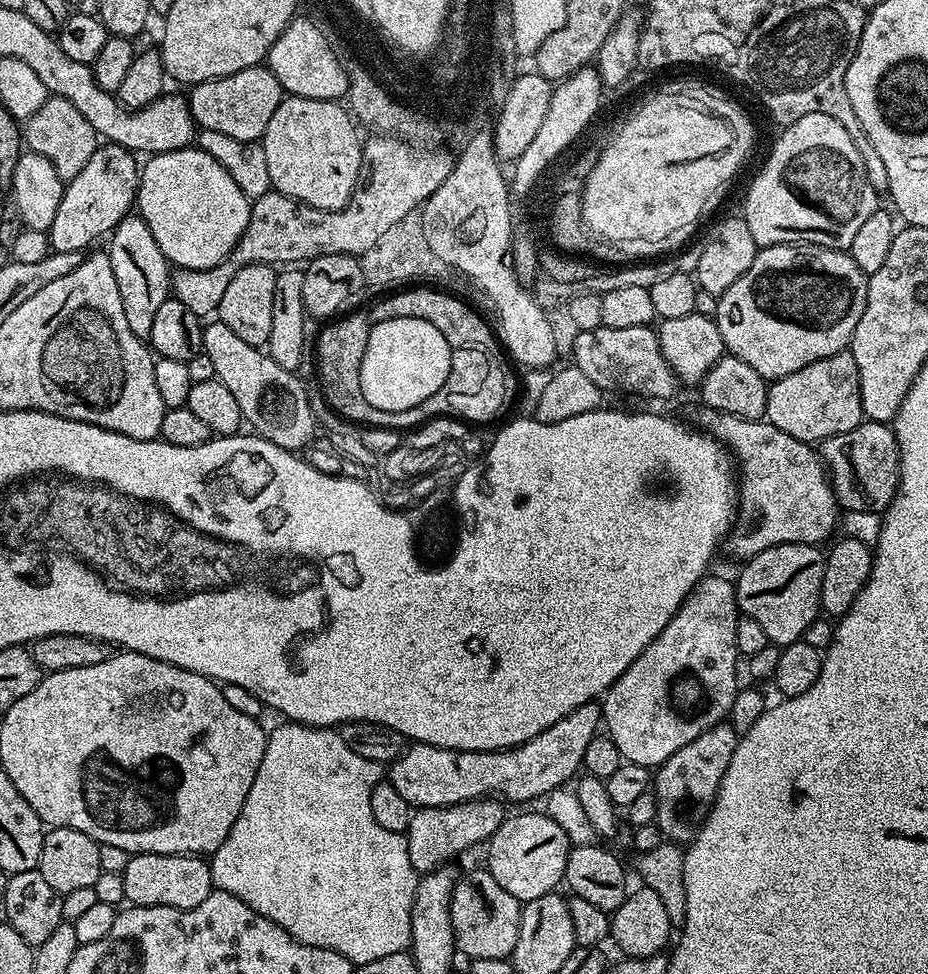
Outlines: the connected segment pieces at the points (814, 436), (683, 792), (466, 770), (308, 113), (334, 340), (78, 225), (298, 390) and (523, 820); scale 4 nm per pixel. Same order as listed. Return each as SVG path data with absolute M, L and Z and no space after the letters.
M845 350L830 358L810 362L810 366L802 366L802 370L786 374L786 378L771 381L764 414L768 423L778 426L778 430L786 430L786 434L809 442L854 430L854 426L865 419L858 362L854 362L851 351Z
M725 722L716 724L710 730L698 734L694 742L686 742L678 754L670 754L666 762L655 769L654 795L656 798L655 823L660 828L660 835L665 841L679 846L687 845L700 833L700 827L716 803L718 786L734 750L738 733L732 725Z
M593 702L578 706L570 715L563 716L558 722L554 722L554 726L542 730L542 734L530 738L530 742L518 748L505 748L498 752L460 752L413 743L405 747L404 753L398 759L392 761L386 772L386 780L394 786L394 790L398 790L398 794L402 794L402 798L406 798L406 802L412 805L413 809L445 808L467 800L488 798L493 794L498 794L499 799L504 802L513 800L516 804L524 804L527 800L536 800L539 796L544 798L556 789L563 789L568 784L567 780L571 781L581 771L586 750L598 735L601 724L601 705Z
M285 95L278 110L274 110L274 115L270 117L270 126L266 126L262 137L272 188L309 209L338 211L346 207L361 183L360 163L362 166L366 160L362 151L362 137L356 133L356 128L358 129L357 121L343 103Z
M356 310L351 314L341 315L333 319L324 329L319 329L315 348L314 369L320 379L320 392L324 400L337 412L337 417L358 425L368 425L372 414L378 406L370 406L366 402L366 394L362 394L360 371L362 370L362 354L366 350L366 342L370 338L373 321L363 311Z
M101 143L90 162L78 174L78 178L67 181L62 194L62 202L58 202L58 214L54 214L54 222L48 227L48 242L53 252L79 252L87 249L87 244L95 242L99 236L107 237L112 229L119 226L125 216L133 211L136 202L136 187L140 184L140 168L137 157L121 144Z
M218 318L204 324L202 350L210 362L214 362L216 379L230 390L230 394L234 394L238 410L242 410L245 421L249 425L252 423L259 435L288 451L300 452L313 443L317 435L316 420L308 392L296 372L279 366L264 348L242 342L242 338L238 338L238 334Z
M543 811L524 812L521 816L509 815L498 826L498 830L487 841L488 864L486 871L502 886L502 890L510 890L514 898L527 902L534 898L542 898L542 894L553 891L564 878L566 858L570 851L570 841L565 830L554 818Z

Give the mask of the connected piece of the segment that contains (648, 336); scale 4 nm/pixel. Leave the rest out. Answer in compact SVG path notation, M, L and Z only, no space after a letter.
M601 326L579 332L570 357L574 367L582 370L582 374L605 393L629 392L632 396L668 400L678 389L674 370L666 362L657 329L652 326L630 326L623 330Z

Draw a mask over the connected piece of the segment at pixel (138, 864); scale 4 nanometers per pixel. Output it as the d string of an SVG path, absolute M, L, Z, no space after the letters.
M138 852L129 855L126 870L122 874L126 885L125 901L138 908L170 906L171 908L193 908L214 891L212 865L203 855L150 854Z

